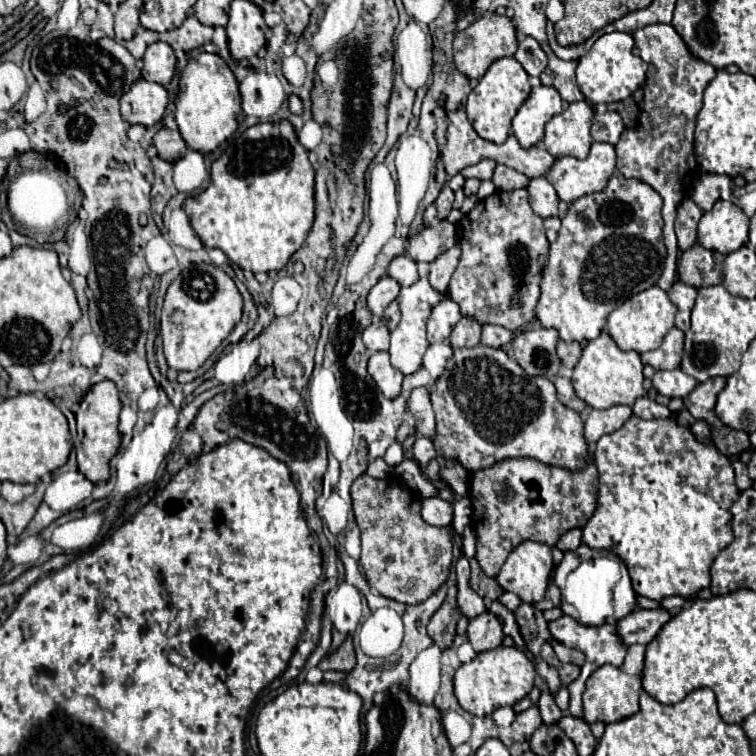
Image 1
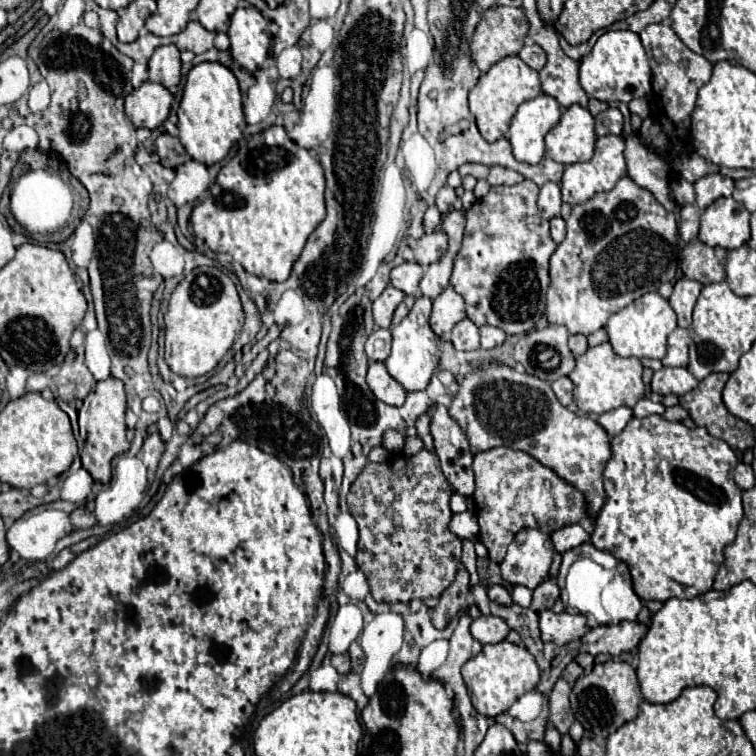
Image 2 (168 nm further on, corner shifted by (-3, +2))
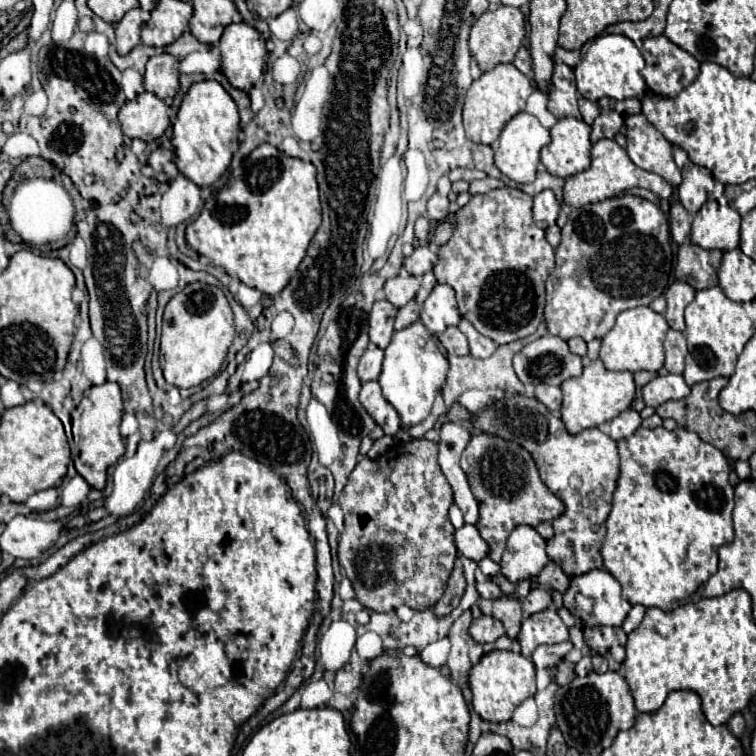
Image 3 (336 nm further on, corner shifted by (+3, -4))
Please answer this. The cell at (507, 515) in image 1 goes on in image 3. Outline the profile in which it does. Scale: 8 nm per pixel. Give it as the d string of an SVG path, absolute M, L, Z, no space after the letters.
M487 432L475 434L475 436L471 436L467 448L463 450L461 468L463 468L463 472L465 472L467 480L469 480L469 486L471 486L471 492L475 496L477 504L479 504L477 530L487 540L487 544L491 548L489 558L495 560L495 562L501 560L501 554L505 550L505 542L507 542L509 534L513 532L513 528L517 528L519 524L537 526L541 520L553 520L565 508L563 502L557 496L553 496L551 490L541 482L539 472L537 472L537 466L535 466L535 460L531 458L531 454L523 446L519 446L517 442L511 442L511 440L505 440L505 438L487 434Z

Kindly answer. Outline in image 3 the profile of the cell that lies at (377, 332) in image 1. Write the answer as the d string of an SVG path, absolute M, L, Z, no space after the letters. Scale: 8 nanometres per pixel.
M369 344L359 362L359 380L361 382L377 380L381 374L381 366L383 366L383 350L375 348L375 344Z

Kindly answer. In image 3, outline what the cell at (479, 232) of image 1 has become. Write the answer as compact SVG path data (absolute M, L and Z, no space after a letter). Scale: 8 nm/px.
M505 186L485 194L475 194L463 208L457 210L451 238L437 250L439 260L433 268L437 282L449 284L457 292L461 316L495 344L509 344L525 338L533 334L543 320L545 280L555 266L555 256L545 232L535 226L531 208L533 198L515 188Z

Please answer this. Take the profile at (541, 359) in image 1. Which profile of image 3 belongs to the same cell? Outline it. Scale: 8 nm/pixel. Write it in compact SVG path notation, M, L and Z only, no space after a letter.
M543 336L527 344L513 358L513 366L525 386L541 382L559 386L583 372L583 358L571 354L565 340L557 336Z

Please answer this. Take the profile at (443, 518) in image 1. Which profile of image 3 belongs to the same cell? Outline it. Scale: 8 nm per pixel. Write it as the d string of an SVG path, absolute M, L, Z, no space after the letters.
M465 524L463 528L459 528L455 532L455 544L457 544L457 550L465 558L471 558L475 562L489 556L489 544L481 538L479 530L475 526L471 526L471 524Z

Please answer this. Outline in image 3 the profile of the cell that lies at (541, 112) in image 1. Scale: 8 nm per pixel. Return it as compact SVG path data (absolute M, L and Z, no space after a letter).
M521 112L513 120L507 122L507 126L503 128L503 132L499 136L499 146L495 150L495 166L509 180L513 180L517 184L531 184L535 180L535 174L537 174L539 152L547 144L549 144L549 130L543 128L535 116Z

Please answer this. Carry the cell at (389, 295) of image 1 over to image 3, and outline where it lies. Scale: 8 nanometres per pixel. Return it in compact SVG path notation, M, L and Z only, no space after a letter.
M377 300L373 304L371 316L369 316L369 338L381 350L389 346L391 336L395 332L393 330L395 314L397 314L397 308L391 302L387 302L387 300Z

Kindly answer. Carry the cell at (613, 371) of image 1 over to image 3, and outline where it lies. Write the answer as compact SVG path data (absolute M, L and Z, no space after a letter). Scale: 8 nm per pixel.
M595 360L585 366L583 374L561 384L563 404L561 404L561 420L569 434L579 434L587 428L597 428L605 422L611 422L617 414L631 408L635 396L635 382L631 372L611 372L603 366L601 360Z

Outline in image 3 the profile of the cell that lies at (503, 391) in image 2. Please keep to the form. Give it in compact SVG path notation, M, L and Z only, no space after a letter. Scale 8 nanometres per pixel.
M529 396L501 400L489 410L491 412L477 414L477 428L525 446L537 462L543 484L565 504L565 512L551 522L555 534L547 540L547 556L557 562L569 578L587 574L595 568L601 570L605 520L611 512L611 498L619 478L617 442L599 428L589 428L571 436L559 418L551 416L539 400Z

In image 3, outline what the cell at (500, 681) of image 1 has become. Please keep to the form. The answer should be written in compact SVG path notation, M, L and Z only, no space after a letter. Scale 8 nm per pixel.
M493 650L485 654L469 672L473 692L473 708L487 722L507 722L513 710L535 694L535 666L529 658L511 650Z

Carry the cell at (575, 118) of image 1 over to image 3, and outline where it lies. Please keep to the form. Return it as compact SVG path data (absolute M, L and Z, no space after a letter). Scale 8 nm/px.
M563 118L551 128L551 142L541 150L549 174L569 178L591 166L591 126L577 118Z

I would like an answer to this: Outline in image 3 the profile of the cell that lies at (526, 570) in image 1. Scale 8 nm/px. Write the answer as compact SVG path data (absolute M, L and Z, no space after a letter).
M517 526L509 540L501 558L501 574L511 582L535 578L545 564L549 562L545 552L545 540L537 534L533 526Z

